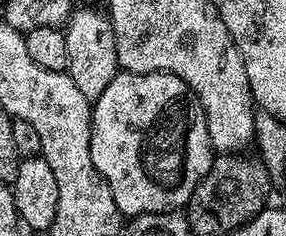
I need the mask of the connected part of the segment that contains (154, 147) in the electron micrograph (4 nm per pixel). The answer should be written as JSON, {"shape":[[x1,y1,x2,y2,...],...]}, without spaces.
{"shape":[[117,73,110,87,94,99,90,159,114,195,114,203,125,218,144,213,171,213,187,206,197,183,211,169,214,150,204,109,192,88,173,73]]}

